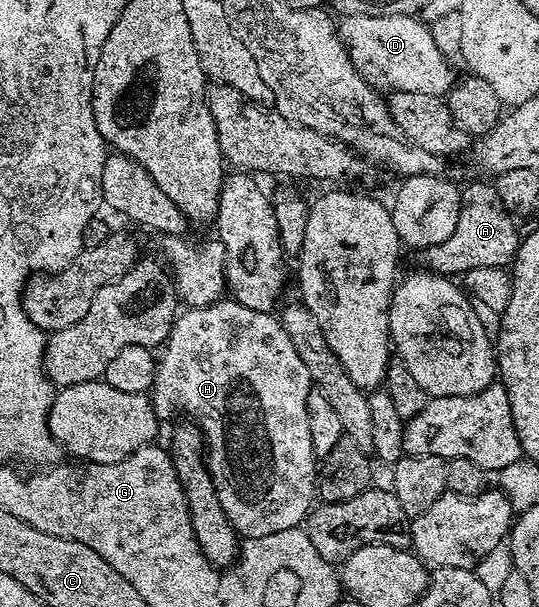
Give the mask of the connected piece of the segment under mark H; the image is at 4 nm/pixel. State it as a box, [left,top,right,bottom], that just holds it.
[149,298,317,540]

